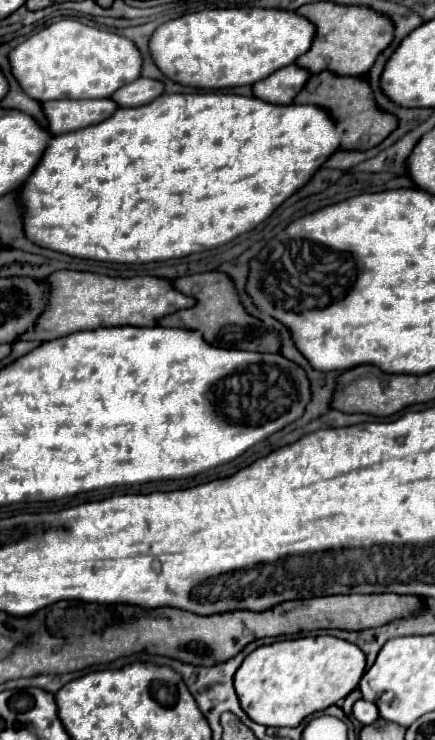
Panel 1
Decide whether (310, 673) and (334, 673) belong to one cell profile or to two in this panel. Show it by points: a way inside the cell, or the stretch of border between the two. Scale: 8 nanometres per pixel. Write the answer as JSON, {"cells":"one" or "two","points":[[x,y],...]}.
{"cells":"one","points":[[324,675]]}

